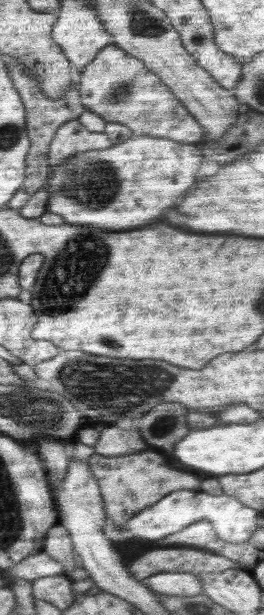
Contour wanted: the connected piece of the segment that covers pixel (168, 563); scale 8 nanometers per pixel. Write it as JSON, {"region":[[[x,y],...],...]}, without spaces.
{"region":[[[157,547],[127,564],[127,573],[137,581],[144,581],[161,572],[221,573],[229,568],[243,569],[241,563],[220,554],[195,547]]]}

